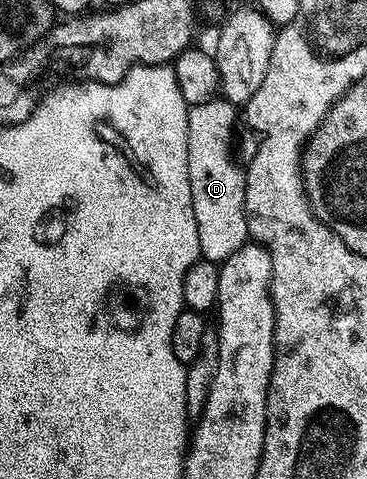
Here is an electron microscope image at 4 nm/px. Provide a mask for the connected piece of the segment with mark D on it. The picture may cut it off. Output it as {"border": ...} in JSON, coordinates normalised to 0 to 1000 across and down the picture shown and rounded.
{"border":[[[602,200],[580,203],[559,215],[529,217],[512,234],[510,263],[510,363],[518,374],[523,438],[531,449],[534,480],[550,541],[599,551],[640,522],[676,503],[668,451],[668,357],[635,324],[640,288],[640,246],[651,242],[643,219]]]}

